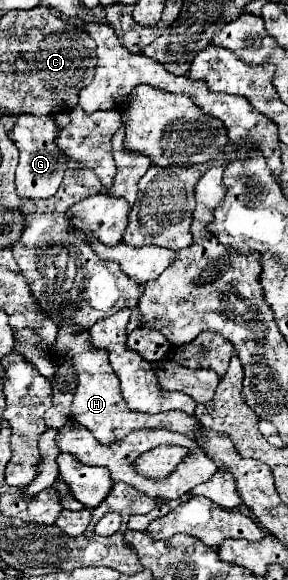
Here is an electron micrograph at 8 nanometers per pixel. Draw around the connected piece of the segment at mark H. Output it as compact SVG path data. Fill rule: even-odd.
M56 317L54 323L58 325L58 341L54 343L54 351L60 359L66 359L72 365L78 377L78 387L74 391L74 401L70 407L72 419L76 419L80 425L90 429L98 443L112 445L116 441L122 441L130 431L136 431L136 429L170 429L174 433L198 437L196 433L202 429L202 423L194 415L180 413L180 411L166 411L156 415L130 411L122 399L120 381L106 357L106 349L94 347L90 343L90 333L78 327L70 317Z

